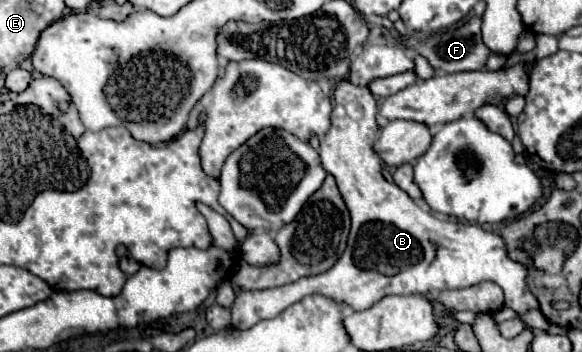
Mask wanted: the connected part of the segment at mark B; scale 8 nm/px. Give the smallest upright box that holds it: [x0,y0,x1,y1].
[232,79,538,329]

